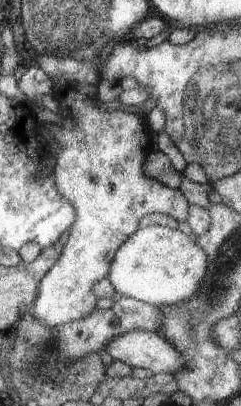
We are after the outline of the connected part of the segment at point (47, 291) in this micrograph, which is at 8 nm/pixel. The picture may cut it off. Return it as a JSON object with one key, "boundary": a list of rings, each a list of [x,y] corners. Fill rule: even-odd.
{"boundary":[[[117,38],[111,40],[109,44],[105,44],[101,56],[99,56],[99,64],[97,66],[89,66],[87,62],[79,62],[73,58],[55,58],[55,56],[37,56],[37,64],[39,68],[51,78],[53,82],[53,96],[59,100],[61,110],[57,112],[63,120],[69,118],[73,124],[77,124],[77,128],[61,128],[61,126],[39,126],[39,134],[41,140],[45,142],[45,146],[53,146],[57,148],[55,154],[55,162],[57,166],[53,168],[53,178],[57,184],[57,190],[73,204],[77,218],[69,228],[69,238],[67,244],[63,246],[61,258],[57,260],[57,264],[45,272],[45,276],[39,280],[37,284],[37,298],[29,308],[29,314],[43,326],[47,328],[57,328],[63,324],[71,324],[77,320],[87,318],[95,308],[99,298],[93,294],[93,284],[101,282],[107,272],[109,272],[109,262],[113,260],[117,248],[133,234],[139,230],[139,222],[143,216],[151,216],[151,214],[163,214],[163,216],[171,216],[177,222],[185,222],[187,220],[187,212],[189,212],[189,202],[183,198],[183,194],[179,190],[171,190],[167,186],[163,186],[161,182],[147,178],[143,174],[143,160],[145,156],[151,152],[151,136],[149,136],[149,126],[147,120],[139,120],[135,114],[125,112],[125,110],[99,110],[97,104],[97,86],[101,82],[101,64],[103,60],[109,56],[109,52],[113,50],[113,46],[117,44]]]}

